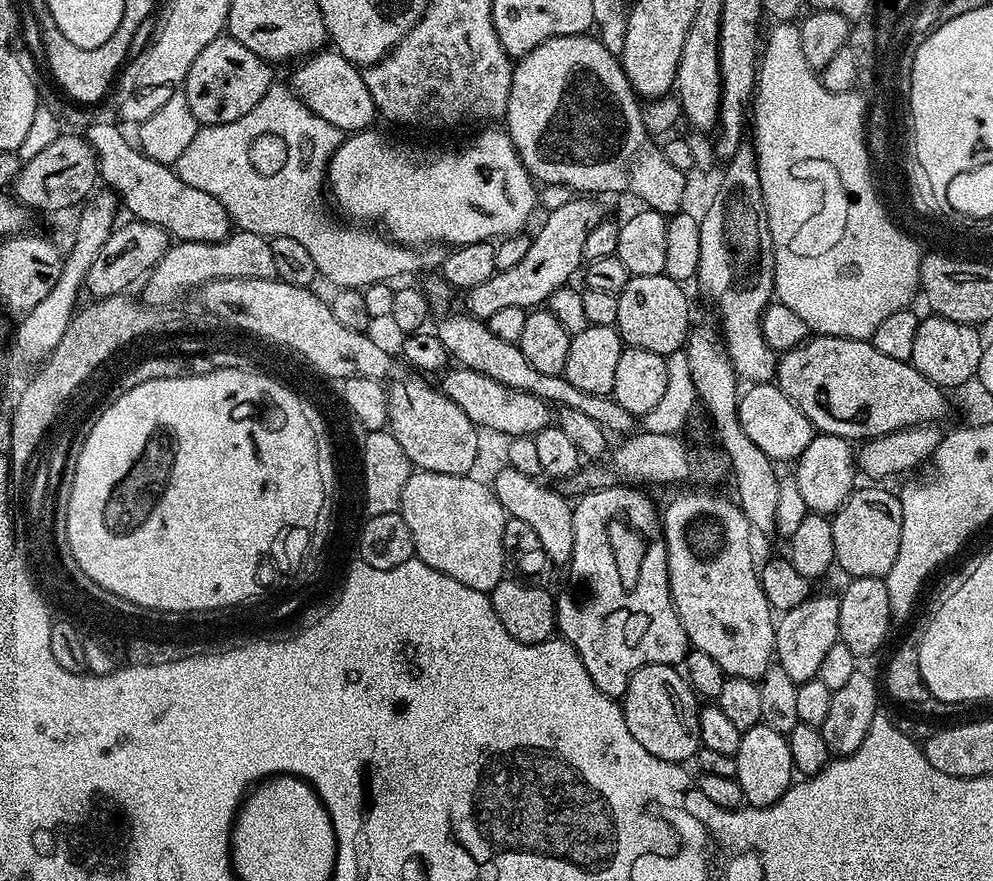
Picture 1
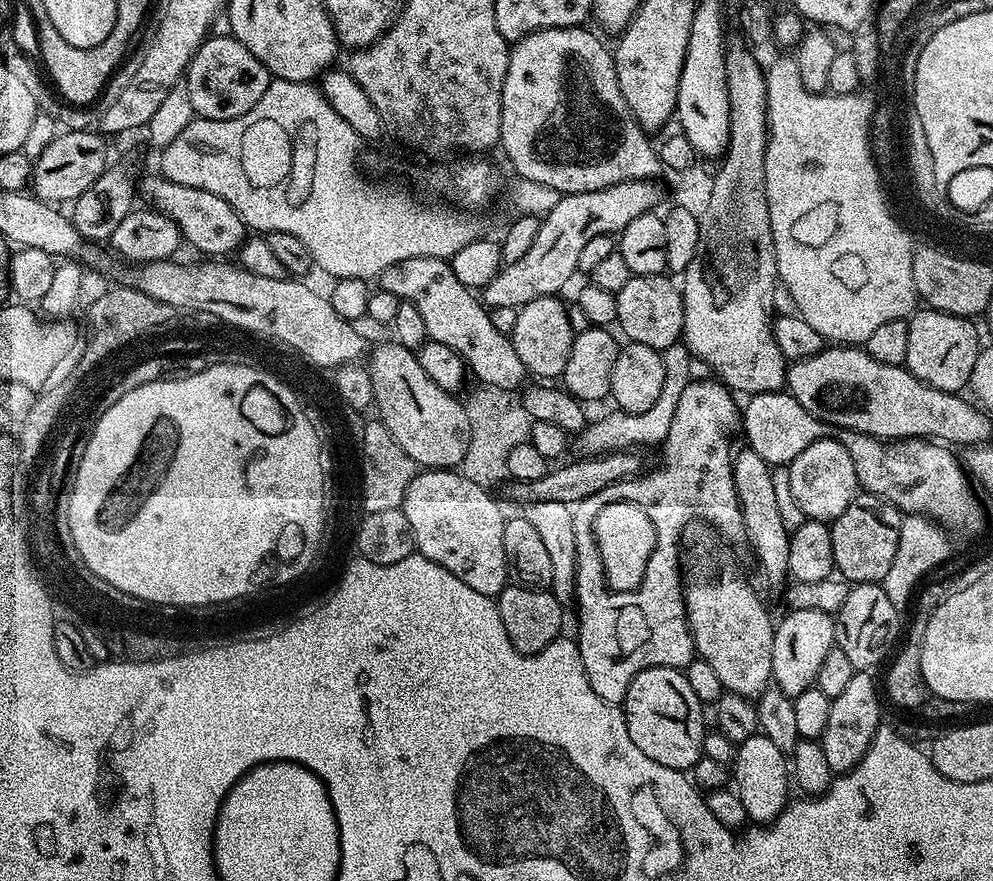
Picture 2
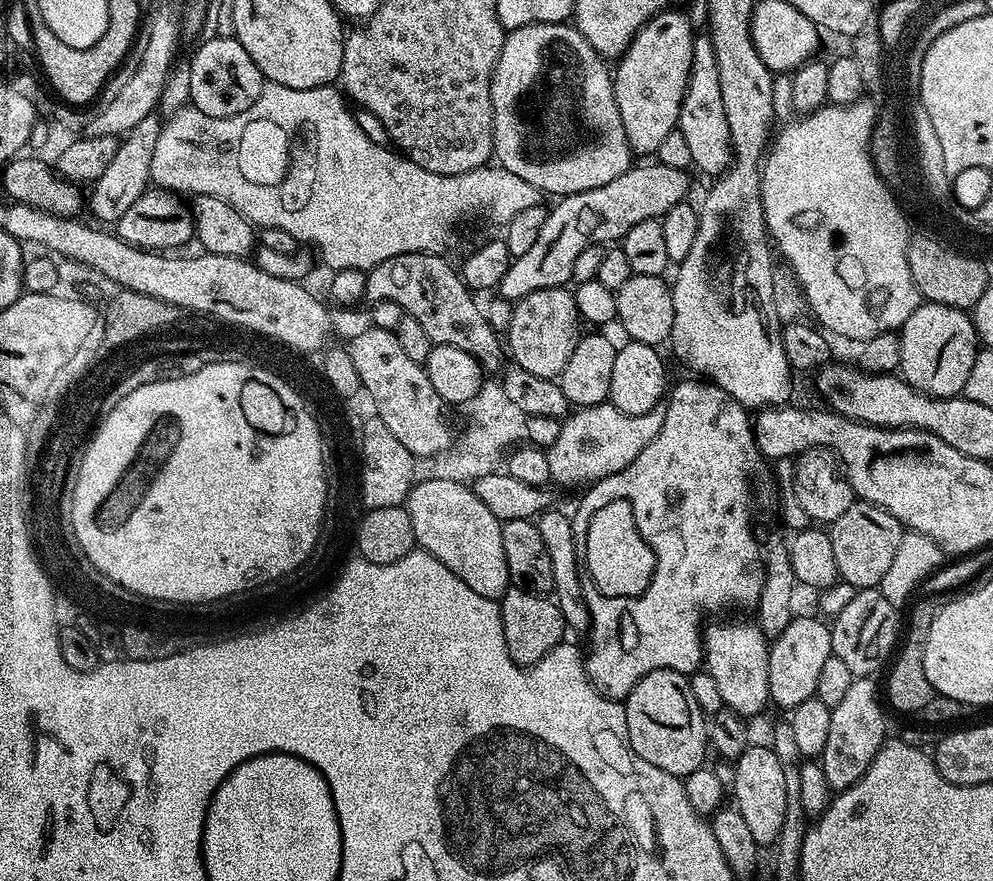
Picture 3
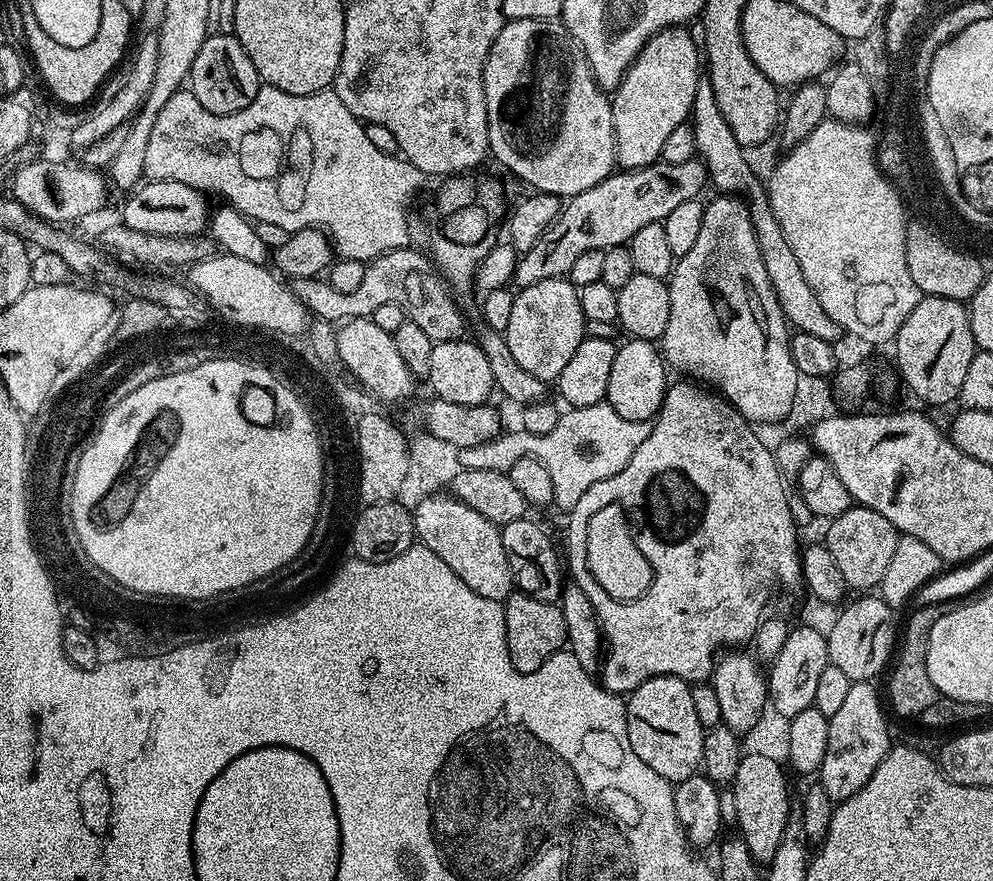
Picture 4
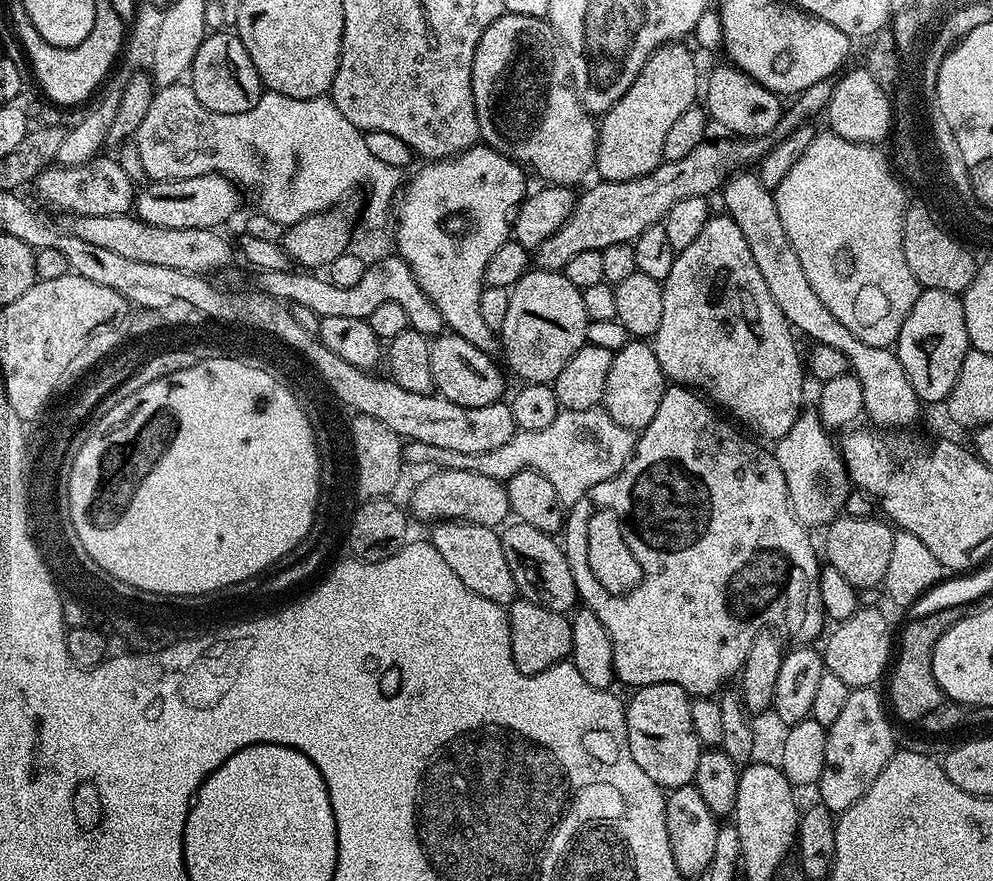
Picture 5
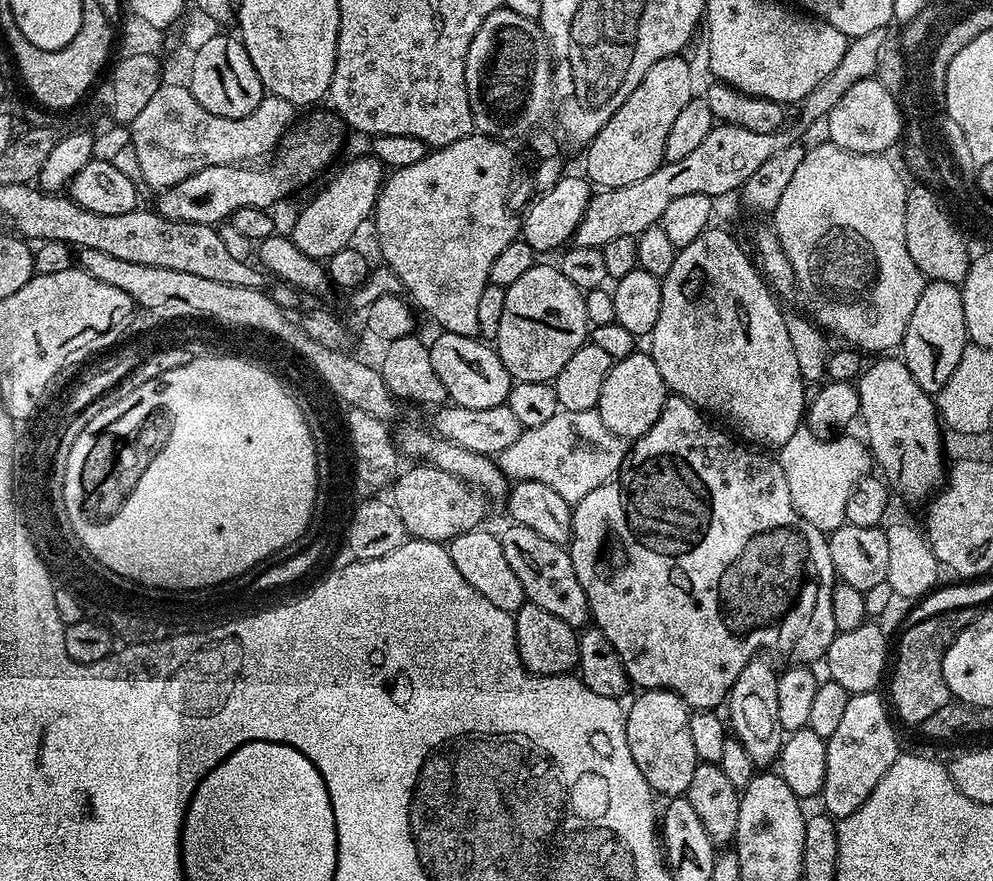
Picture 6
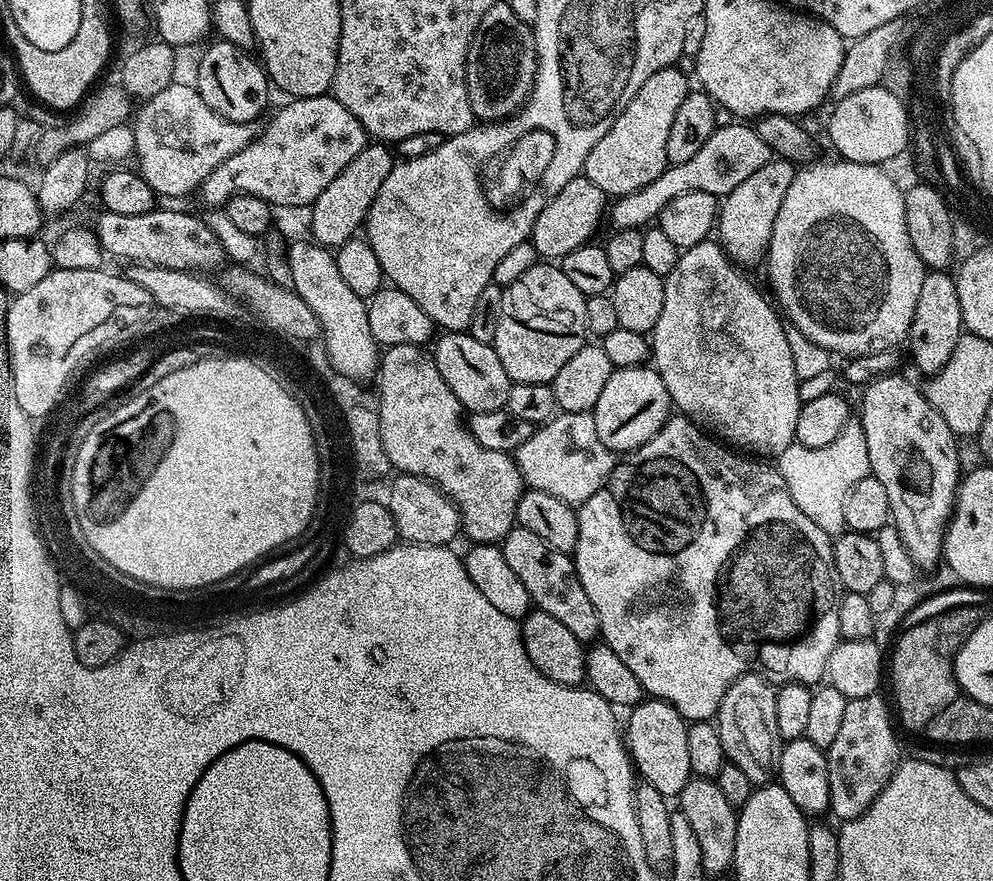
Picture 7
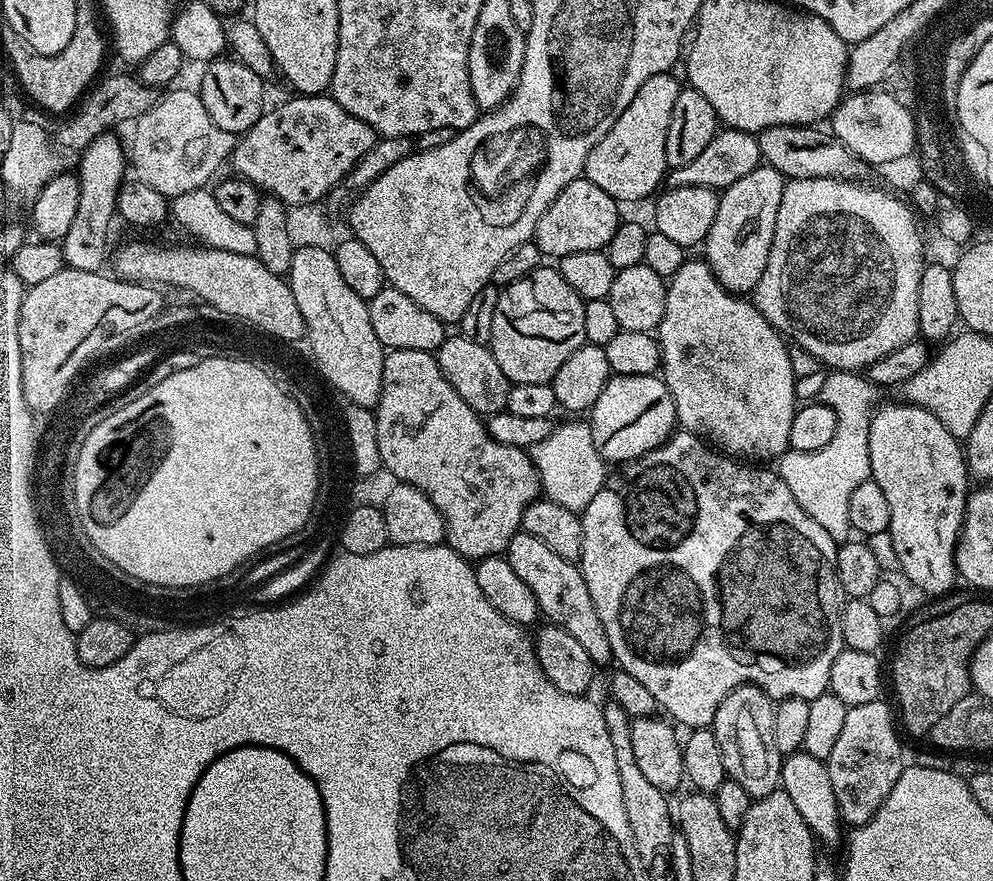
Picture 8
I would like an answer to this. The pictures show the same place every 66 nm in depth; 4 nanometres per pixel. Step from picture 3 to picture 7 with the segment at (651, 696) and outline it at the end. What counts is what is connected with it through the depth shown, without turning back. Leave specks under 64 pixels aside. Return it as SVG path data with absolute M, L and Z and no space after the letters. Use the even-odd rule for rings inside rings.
M645 698L631 709L626 724L626 747L639 779L654 786L665 798L679 797L686 782L692 779L690 757L686 755L688 724L682 714L665 700Z

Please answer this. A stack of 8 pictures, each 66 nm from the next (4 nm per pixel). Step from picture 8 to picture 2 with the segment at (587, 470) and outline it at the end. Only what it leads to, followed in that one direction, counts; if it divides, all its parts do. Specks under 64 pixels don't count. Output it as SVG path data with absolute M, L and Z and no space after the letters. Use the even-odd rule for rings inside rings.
M678 342L674 346L663 349L666 382L662 382L662 394L658 394L658 402L650 406L650 410L642 410L642 414L630 414L619 410L612 410L609 416L596 420L587 425L579 433L581 453L588 456L602 456L605 452L623 452L625 450L641 450L650 444L663 445L666 434L670 434L670 422L674 422L674 410L678 410L678 401L682 399L682 392L694 379L691 364L694 357L684 343Z

